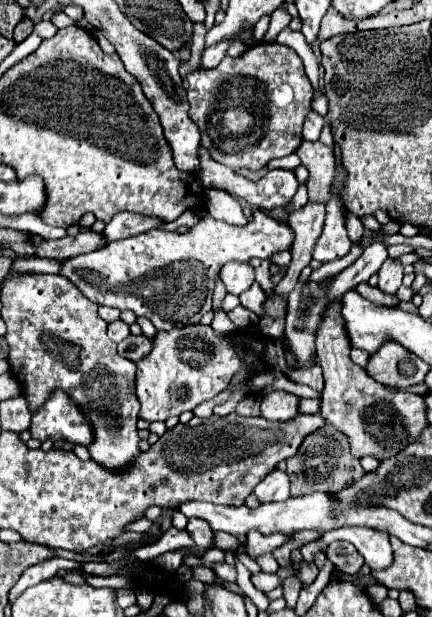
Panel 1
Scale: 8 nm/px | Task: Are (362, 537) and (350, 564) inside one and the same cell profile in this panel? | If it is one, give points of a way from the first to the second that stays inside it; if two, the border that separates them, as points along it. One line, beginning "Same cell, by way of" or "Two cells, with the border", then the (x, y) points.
Two cells, with the border (324, 552), (332, 542), (348, 541), (354, 544), (356, 550), (364, 557), (365, 563)

